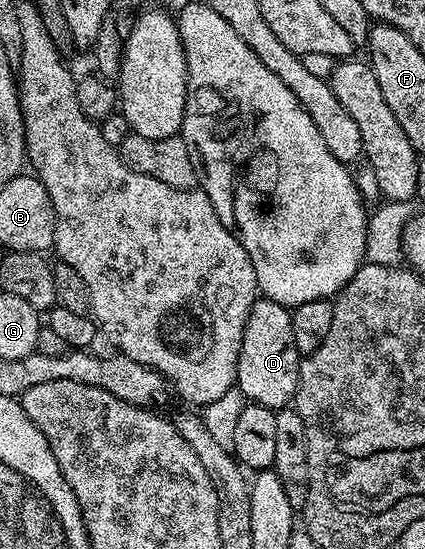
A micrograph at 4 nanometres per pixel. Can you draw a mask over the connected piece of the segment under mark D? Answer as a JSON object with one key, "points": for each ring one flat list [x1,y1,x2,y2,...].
{"points":[[257,297,242,332,242,348,238,356,236,385,245,399,274,411,285,409,296,396,301,357,294,344,292,310,269,298]]}

